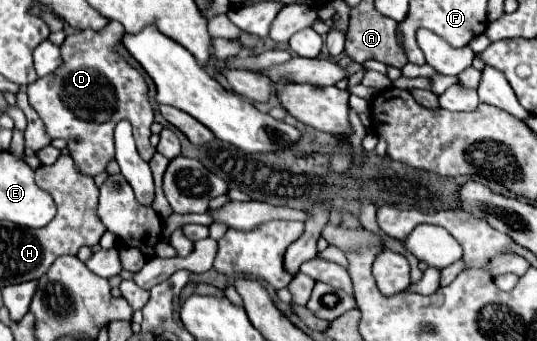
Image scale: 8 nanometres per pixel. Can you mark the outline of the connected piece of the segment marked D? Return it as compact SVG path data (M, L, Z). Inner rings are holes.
M109 21L101 31L85 29L69 35L60 46L65 65L57 69L57 73L27 85L29 105L45 123L47 135L51 139L67 141L67 149L77 171L87 177L103 173L107 163L113 159L113 129L121 119L135 123L139 155L149 161L155 153L155 147L149 145L149 127L155 119L155 111L149 101L149 85L145 75L129 65L115 49L121 45L123 35L125 29L119 21Z

